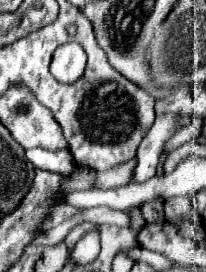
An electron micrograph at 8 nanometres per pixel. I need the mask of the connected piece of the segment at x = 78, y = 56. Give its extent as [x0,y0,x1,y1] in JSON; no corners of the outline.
[50,42,86,84]

